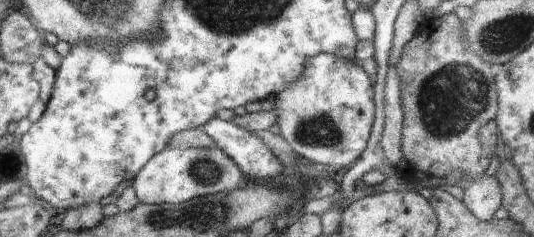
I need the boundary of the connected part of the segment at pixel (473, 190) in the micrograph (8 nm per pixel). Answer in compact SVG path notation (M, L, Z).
M479 173L465 190L462 200L464 206L469 207L470 212L482 220L491 218L503 203L502 189L495 176Z

